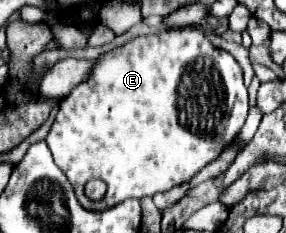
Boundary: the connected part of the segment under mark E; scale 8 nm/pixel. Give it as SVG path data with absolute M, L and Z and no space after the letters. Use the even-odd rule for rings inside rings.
M170 29L170 31L162 31L160 35L142 35L142 37L136 37L132 41L128 41L126 45L120 45L112 51L106 51L102 53L88 79L84 79L82 83L78 83L62 101L60 101L60 109L58 109L58 115L56 115L56 121L52 123L50 127L50 133L46 135L46 143L54 155L54 161L56 165L66 173L66 177L70 179L72 187L76 189L76 197L80 201L80 205L84 205L86 209L96 209L96 211L102 211L102 209L110 209L112 205L118 205L120 201L126 201L126 199L142 199L142 197L150 197L154 193L160 193L160 191L168 191L176 185L182 185L186 181L190 181L204 165L208 165L210 161L214 161L226 145L230 145L234 141L234 137L240 133L244 121L246 121L246 115L248 115L248 91L246 91L246 85L244 85L244 79L242 79L242 67L236 63L236 59L224 51L224 49L218 49L214 47L200 31L196 29ZM180 85L182 85L182 125L180 125L180 117L178 117L178 91L180 91ZM90 179L102 179L106 185L108 185L108 191L102 199L98 201L92 201L86 197L84 193L84 187Z

